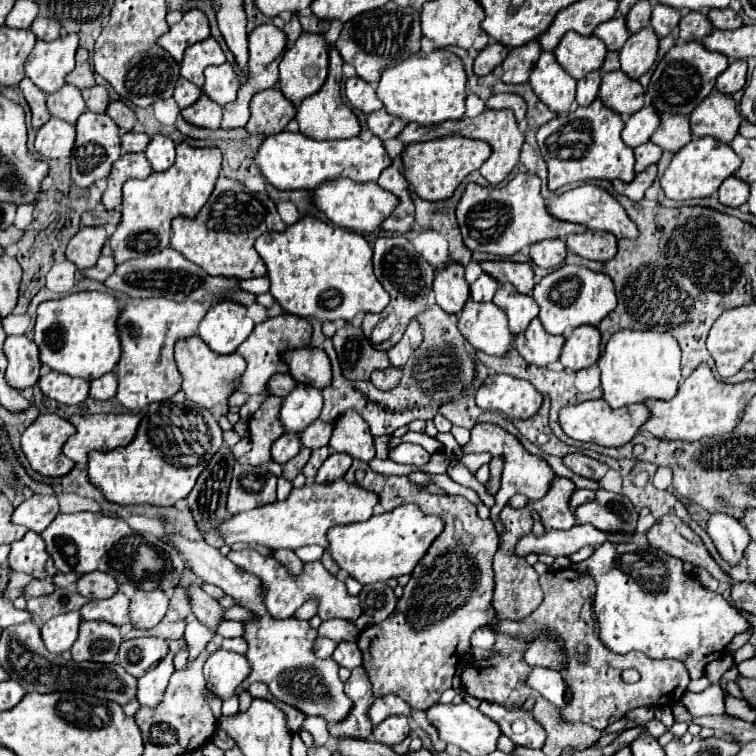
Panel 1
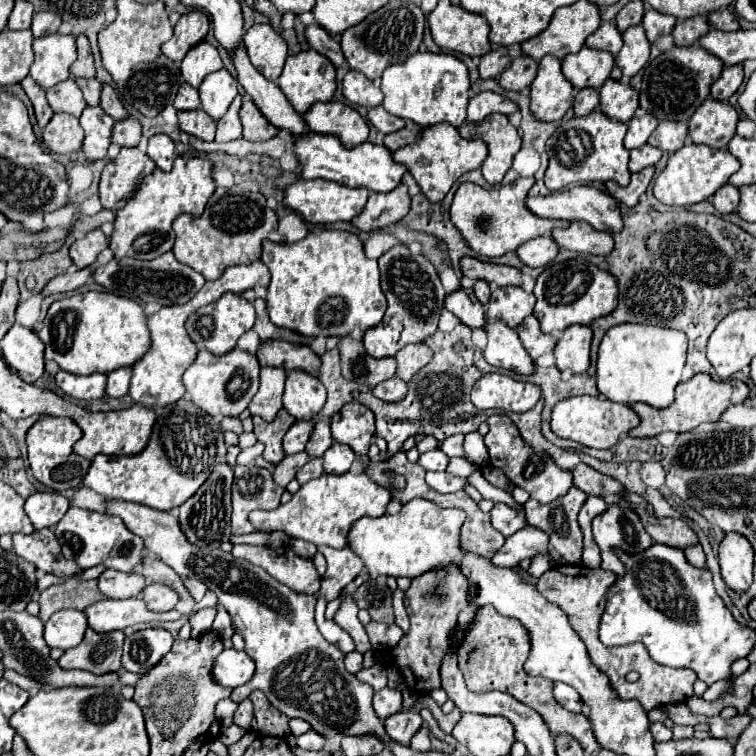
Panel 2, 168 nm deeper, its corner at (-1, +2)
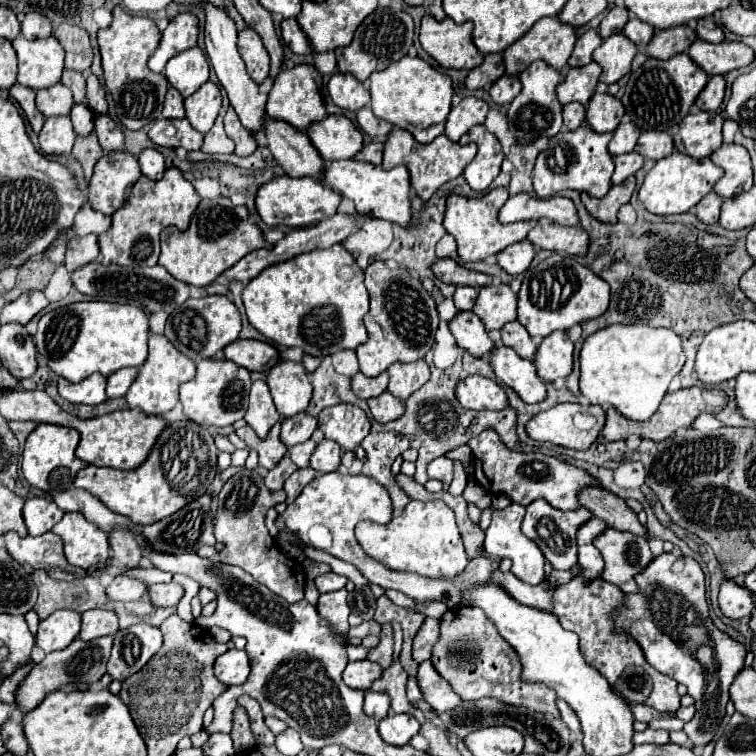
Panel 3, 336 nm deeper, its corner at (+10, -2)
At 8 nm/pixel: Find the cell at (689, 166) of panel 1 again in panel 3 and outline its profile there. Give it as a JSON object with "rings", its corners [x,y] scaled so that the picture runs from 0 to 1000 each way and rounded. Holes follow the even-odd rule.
{"rings":[[[889,201],[886,206],[870,212],[865,222],[854,230],[852,243],[844,251],[844,265],[852,270],[852,275],[870,286],[884,283],[902,283],[910,280],[915,272],[921,272],[937,254],[942,254],[942,246],[955,235],[955,222],[947,222],[939,209],[913,209],[902,201]]]}

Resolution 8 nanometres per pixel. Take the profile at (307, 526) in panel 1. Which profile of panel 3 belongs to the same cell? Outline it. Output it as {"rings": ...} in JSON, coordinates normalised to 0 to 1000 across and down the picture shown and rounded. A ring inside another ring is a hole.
{"rings":[[[439,624],[439,627],[415,632],[399,648],[399,653],[392,659],[392,664],[384,664],[378,677],[368,683],[365,693],[373,701],[373,688],[376,688],[376,696],[384,704],[389,704],[392,709],[397,709],[397,714],[402,714],[405,720],[410,720],[415,725],[426,725],[434,733],[439,733],[455,743],[468,746],[489,767],[489,772],[500,772],[508,780],[513,780],[513,778],[529,780],[553,796],[577,794],[590,802],[603,802],[611,796],[614,780],[643,770],[646,762],[651,759],[651,751],[659,751],[659,746],[661,746],[661,738],[656,738],[656,741],[627,738],[627,741],[622,741],[616,754],[611,759],[606,759],[603,765],[561,765],[561,762],[545,759],[545,757],[524,757],[524,754],[508,749],[505,743],[489,738],[479,728],[479,722],[474,720],[474,714],[468,709],[468,698],[474,690],[492,688],[497,693],[513,693],[516,685],[519,685],[519,664],[516,664],[513,648],[508,648],[497,635],[492,635],[489,630],[463,630],[463,627]]]}

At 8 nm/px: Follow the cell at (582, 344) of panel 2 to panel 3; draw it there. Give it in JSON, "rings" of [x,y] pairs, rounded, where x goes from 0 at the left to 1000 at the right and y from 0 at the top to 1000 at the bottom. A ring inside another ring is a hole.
{"rings":[[[738,437],[725,442],[709,463],[709,474],[706,474],[709,495],[720,505],[749,500],[757,492],[757,463],[759,455],[751,450],[749,439]]]}

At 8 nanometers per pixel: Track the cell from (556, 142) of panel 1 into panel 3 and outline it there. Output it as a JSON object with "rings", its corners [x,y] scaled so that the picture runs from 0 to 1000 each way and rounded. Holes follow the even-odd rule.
{"rings":[[[767,167],[765,172],[746,172],[728,183],[725,198],[712,204],[706,220],[706,251],[712,262],[728,262],[749,249],[796,262],[810,246],[807,235],[812,228],[812,214],[804,201],[807,183],[810,177],[791,177],[775,167]]]}

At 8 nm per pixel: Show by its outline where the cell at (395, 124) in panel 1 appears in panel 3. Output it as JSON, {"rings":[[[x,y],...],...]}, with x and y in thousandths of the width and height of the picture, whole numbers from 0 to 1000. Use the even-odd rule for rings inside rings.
{"rings":[[[481,140],[479,146],[471,148],[471,159],[474,159],[476,172],[484,175],[484,177],[489,177],[492,183],[495,180],[511,180],[519,172],[519,164],[497,156],[487,140]]]}

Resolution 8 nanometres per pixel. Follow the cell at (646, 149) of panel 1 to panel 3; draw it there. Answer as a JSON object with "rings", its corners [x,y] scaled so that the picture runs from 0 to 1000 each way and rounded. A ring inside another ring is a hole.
{"rings":[[[833,201],[833,204],[823,204],[823,206],[815,206],[812,209],[812,217],[815,217],[815,225],[812,225],[812,233],[810,233],[810,243],[820,243],[825,241],[831,233],[841,230],[849,217],[852,217],[852,209],[841,201]]]}

